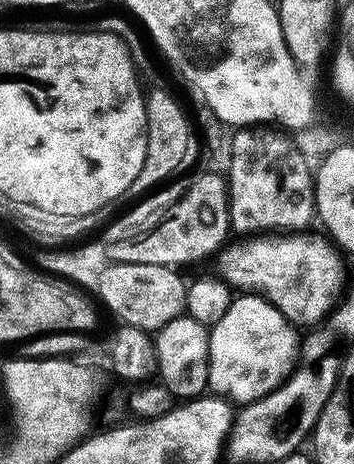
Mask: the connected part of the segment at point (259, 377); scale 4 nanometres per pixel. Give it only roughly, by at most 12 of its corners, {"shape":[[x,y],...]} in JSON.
{"shape":[[260,294],[208,341],[208,388],[252,404],[292,375],[301,337]]}

